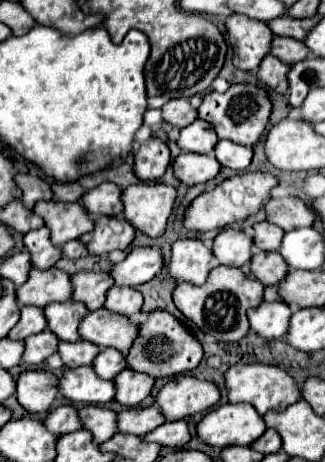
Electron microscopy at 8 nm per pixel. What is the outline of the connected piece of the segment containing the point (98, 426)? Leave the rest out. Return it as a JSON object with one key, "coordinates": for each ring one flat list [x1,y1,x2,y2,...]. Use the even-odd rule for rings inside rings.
{"coordinates":[[84,406,78,410,78,418,82,422,82,428,92,432,92,438,96,444,102,444,110,440,116,430,116,412,102,408,102,406]]}

